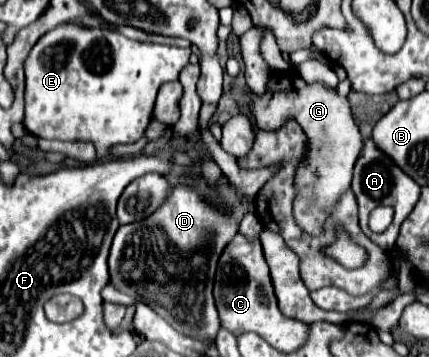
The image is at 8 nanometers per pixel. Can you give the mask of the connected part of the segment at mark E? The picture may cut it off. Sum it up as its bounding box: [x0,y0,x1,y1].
[24,24,190,158]

